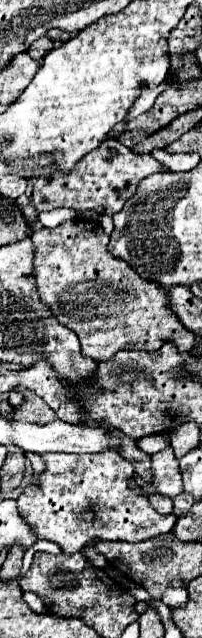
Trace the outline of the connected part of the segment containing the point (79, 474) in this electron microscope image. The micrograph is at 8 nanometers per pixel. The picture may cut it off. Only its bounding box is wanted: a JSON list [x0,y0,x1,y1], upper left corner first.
[17,450,175,554]

